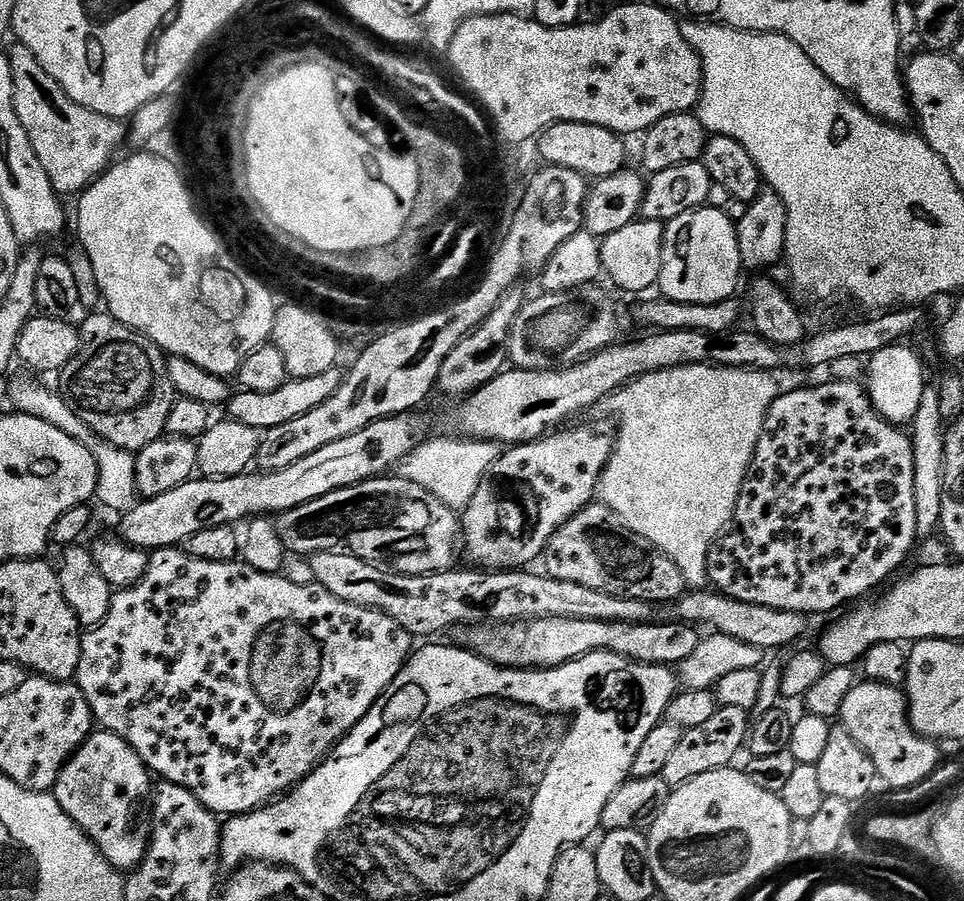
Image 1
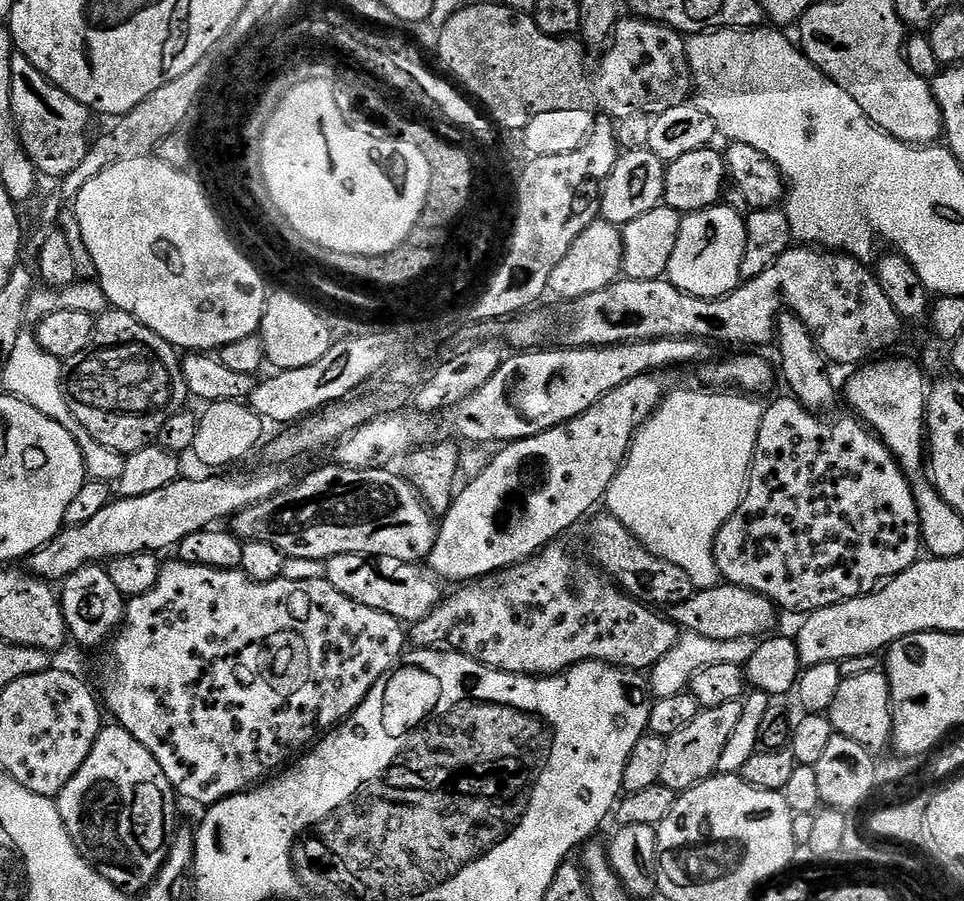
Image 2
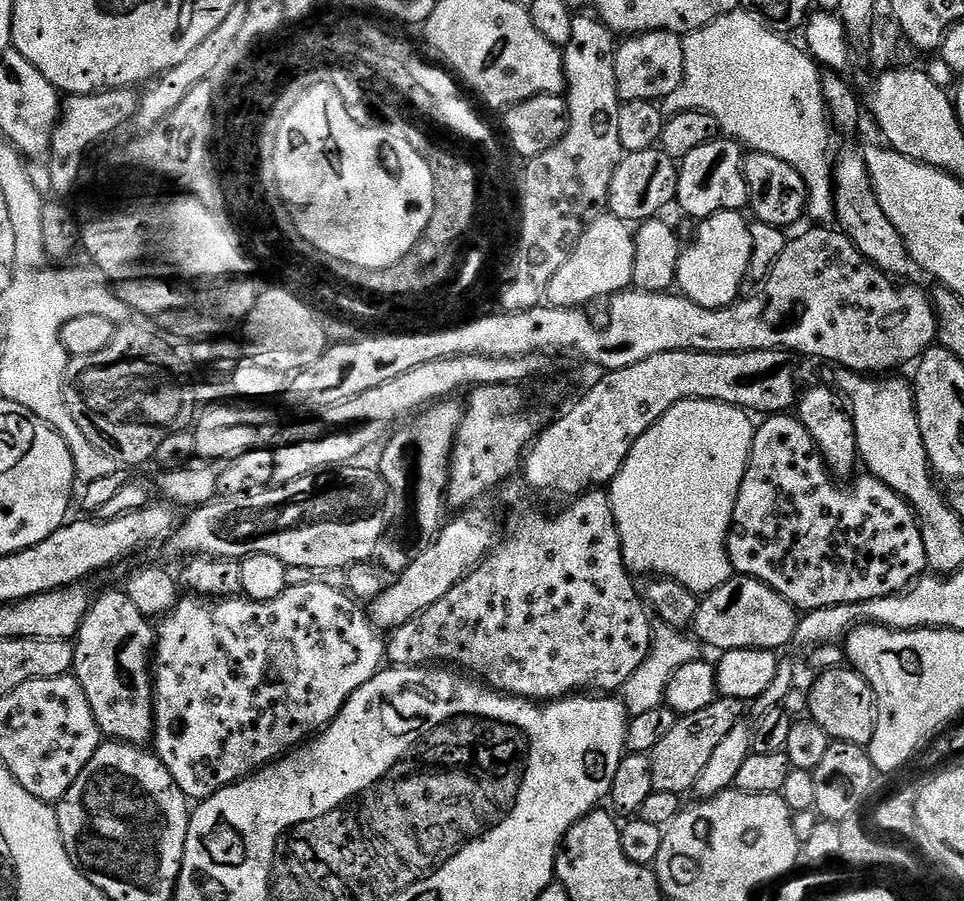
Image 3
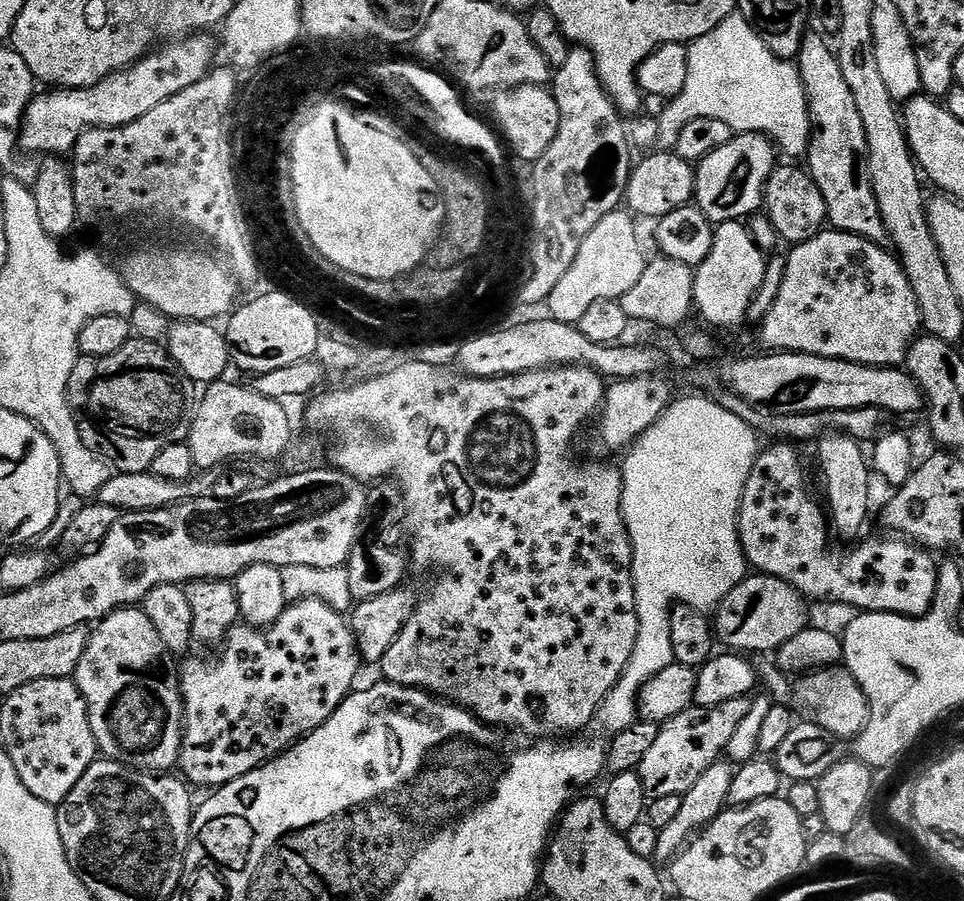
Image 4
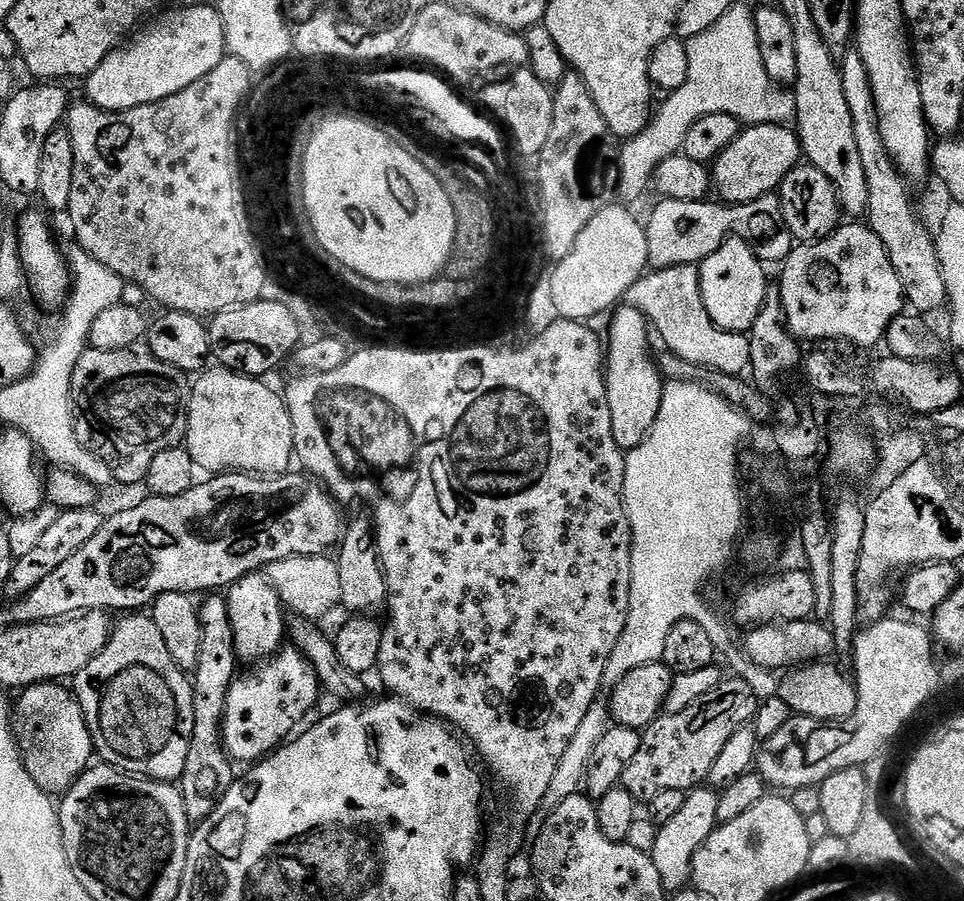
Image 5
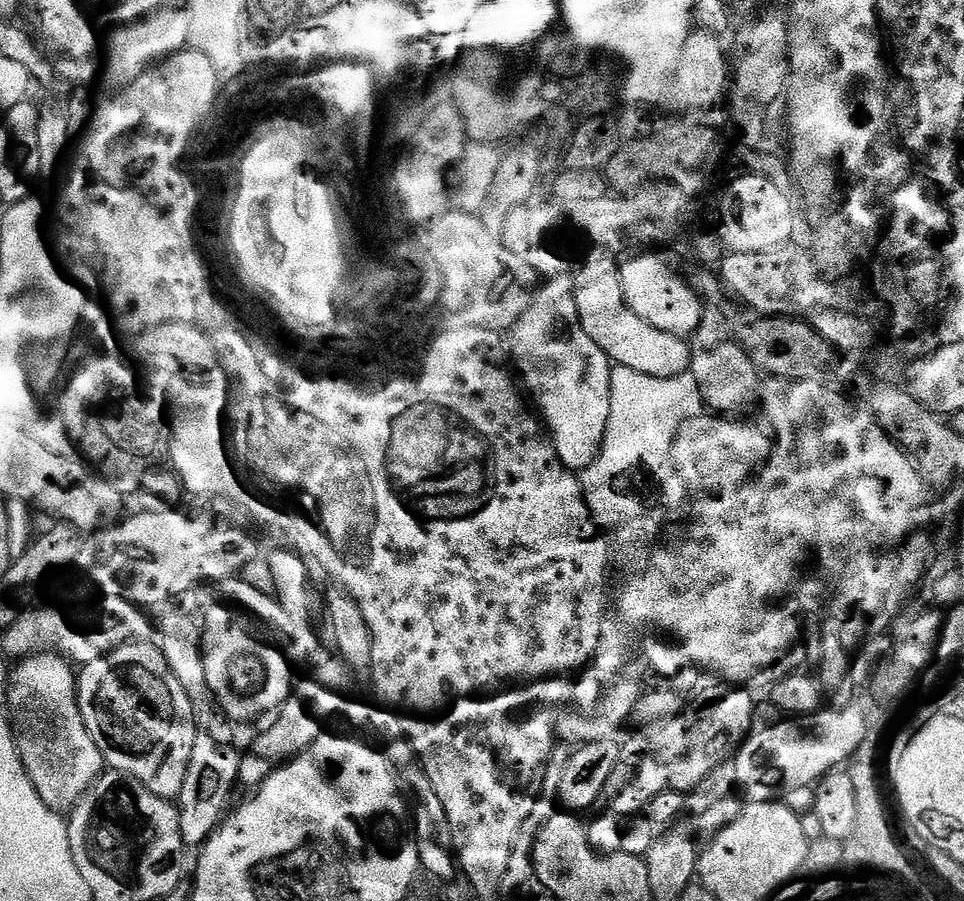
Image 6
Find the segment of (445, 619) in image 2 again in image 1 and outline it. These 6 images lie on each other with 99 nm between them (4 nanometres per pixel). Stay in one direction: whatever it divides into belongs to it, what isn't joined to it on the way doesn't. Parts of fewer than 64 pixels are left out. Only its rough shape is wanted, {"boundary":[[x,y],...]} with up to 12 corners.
{"boundary":[[524,618],[483,655],[543,670],[587,652],[676,666],[701,647],[683,622]]}

